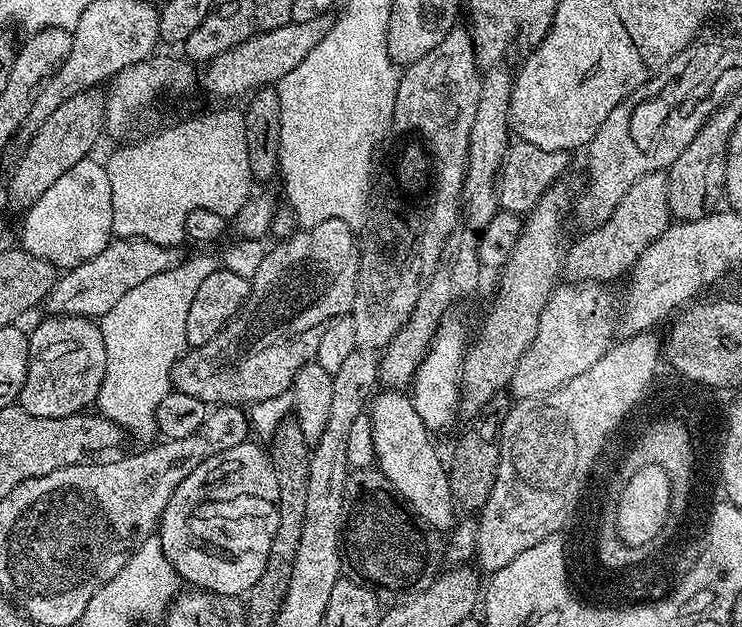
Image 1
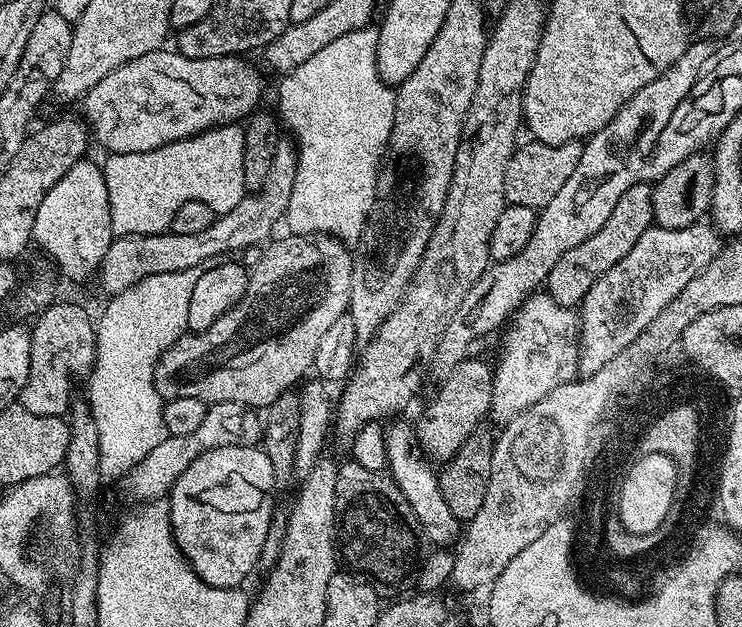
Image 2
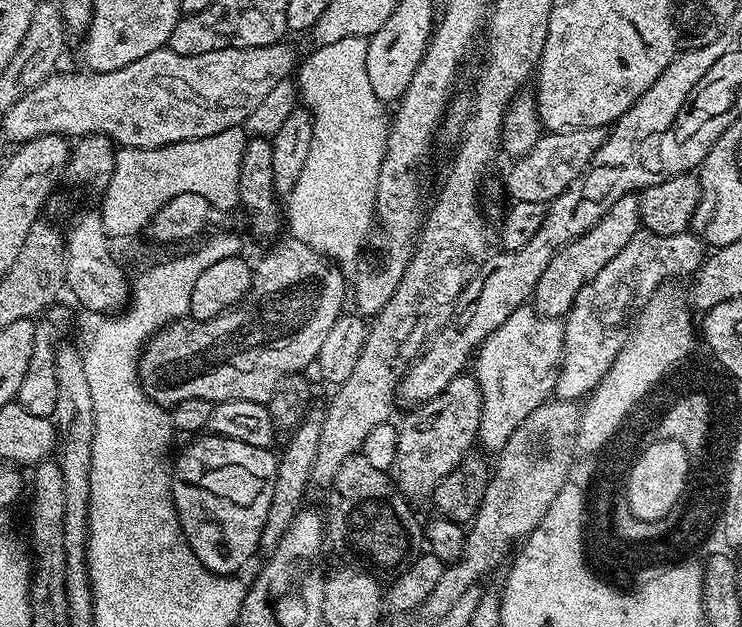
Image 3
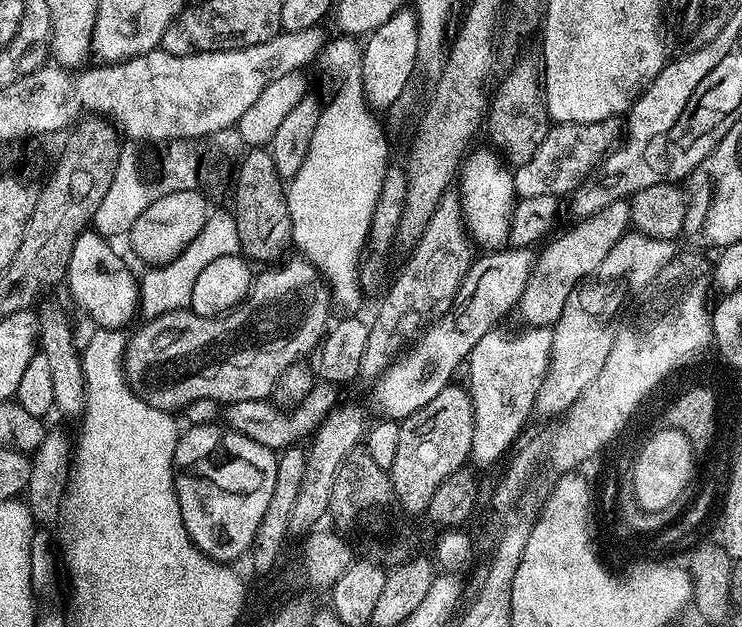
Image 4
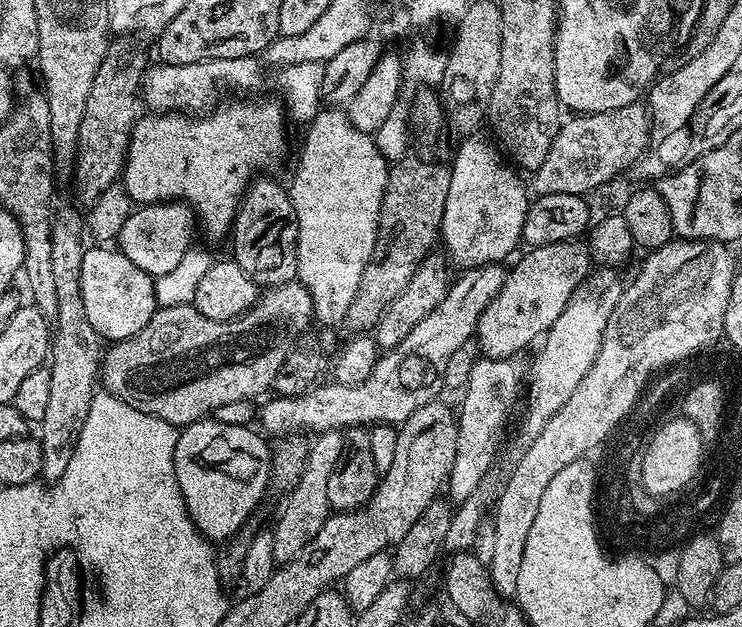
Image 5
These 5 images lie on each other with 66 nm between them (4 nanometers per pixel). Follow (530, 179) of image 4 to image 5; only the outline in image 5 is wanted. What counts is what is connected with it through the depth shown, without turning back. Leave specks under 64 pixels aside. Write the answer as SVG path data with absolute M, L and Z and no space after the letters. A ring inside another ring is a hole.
M643 103L618 106L618 110L576 114L568 119L561 123L542 164L531 173L530 188L536 196L589 194L610 183L619 172L631 169L648 151L650 113Z

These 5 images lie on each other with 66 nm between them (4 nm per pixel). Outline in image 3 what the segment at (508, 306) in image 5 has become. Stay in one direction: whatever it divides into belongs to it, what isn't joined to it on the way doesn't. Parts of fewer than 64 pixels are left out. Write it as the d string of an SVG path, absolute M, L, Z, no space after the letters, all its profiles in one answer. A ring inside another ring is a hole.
M639 195L618 198L618 202L614 202L612 209L593 228L586 230L586 234L582 234L578 239L558 248L550 258L546 270L536 283L536 311L541 316L553 318L567 316L574 298L578 298L578 290L582 290L586 282L593 280L598 270L602 270L602 266L606 266L606 262L610 262L610 258L614 258L614 254L618 254L618 250L622 250L622 246L626 246L626 242L630 242L630 238L634 238L634 234L641 231L641 228Z

